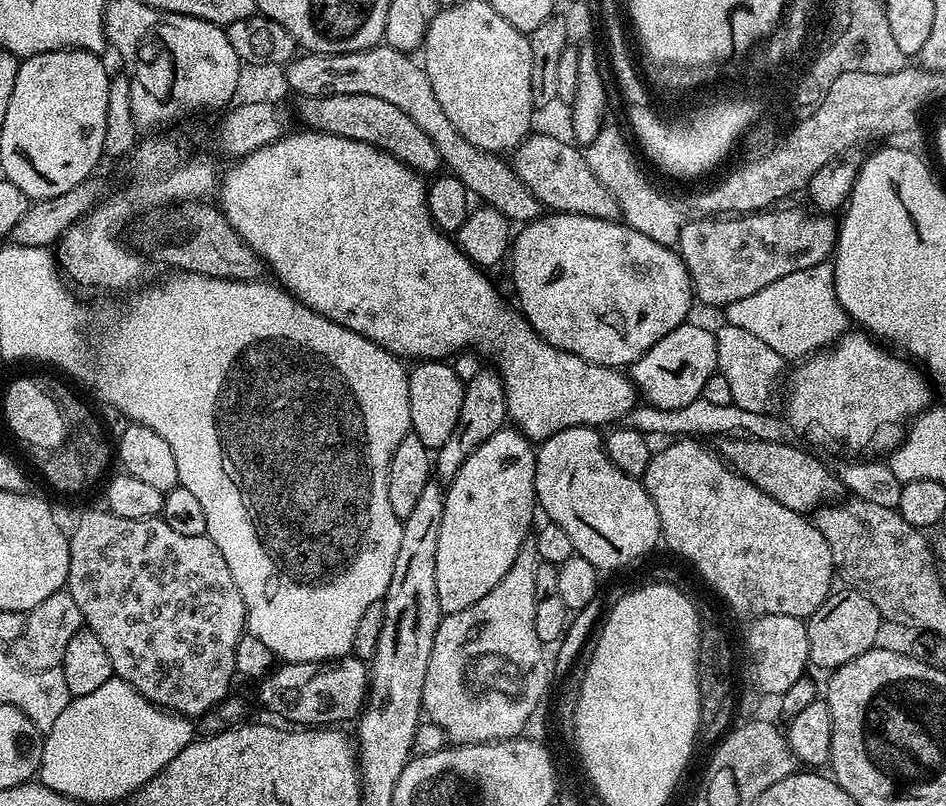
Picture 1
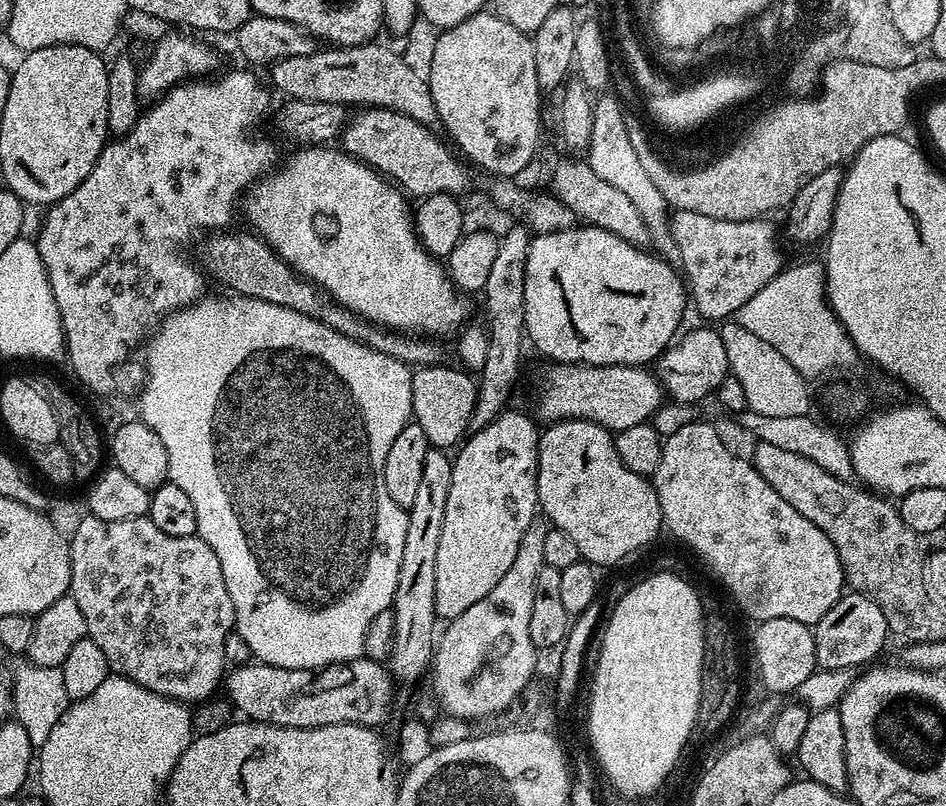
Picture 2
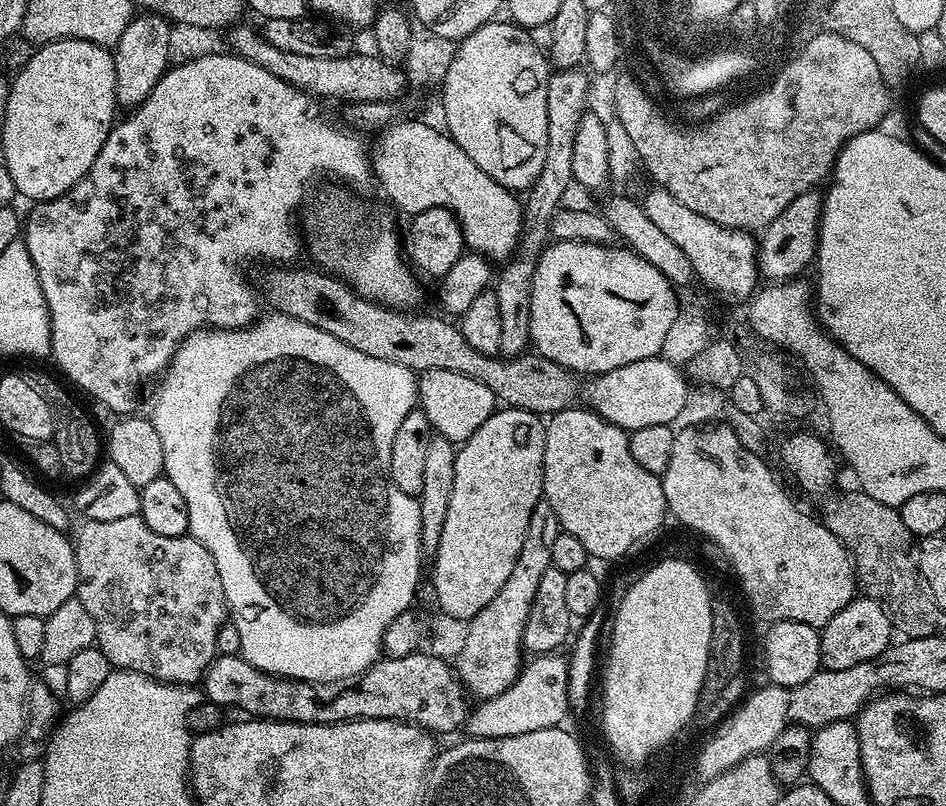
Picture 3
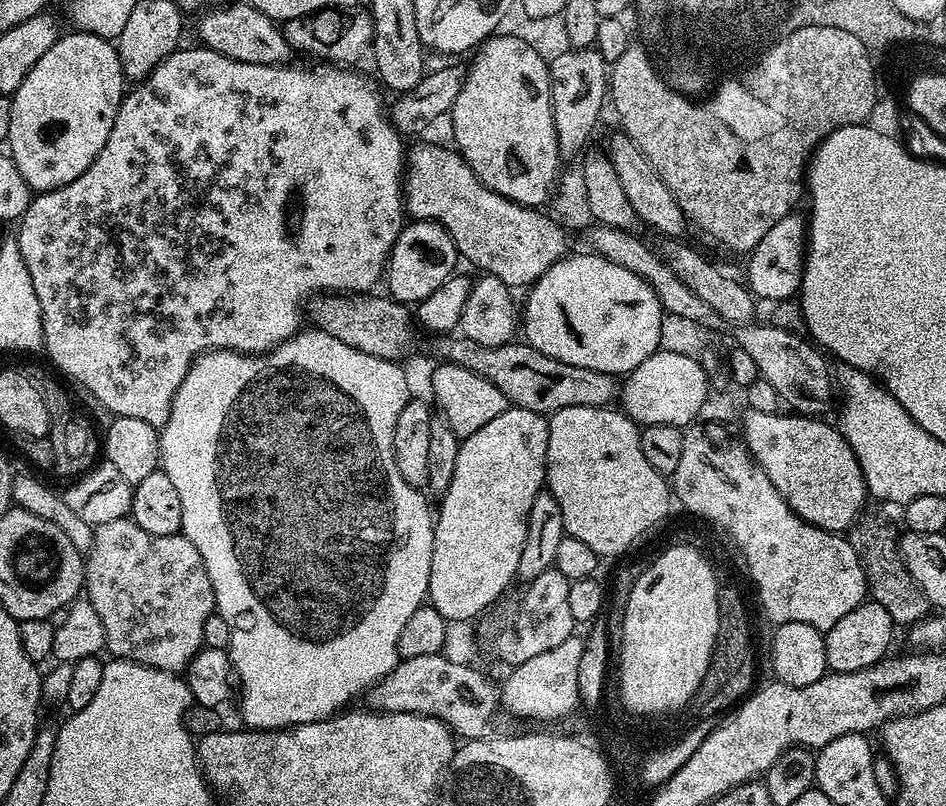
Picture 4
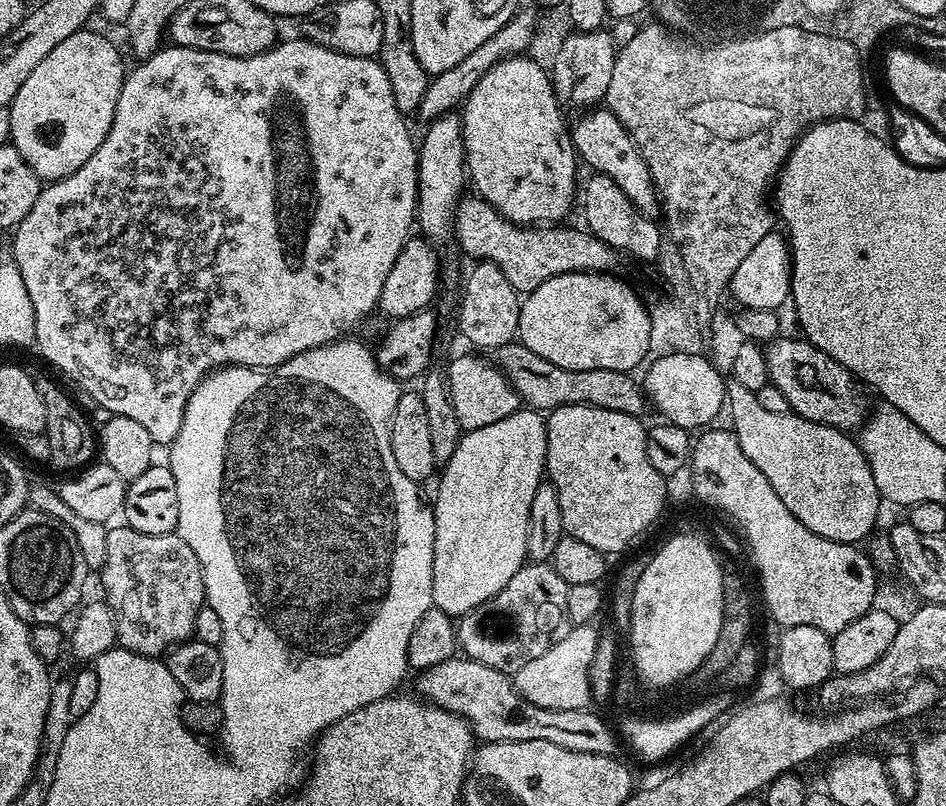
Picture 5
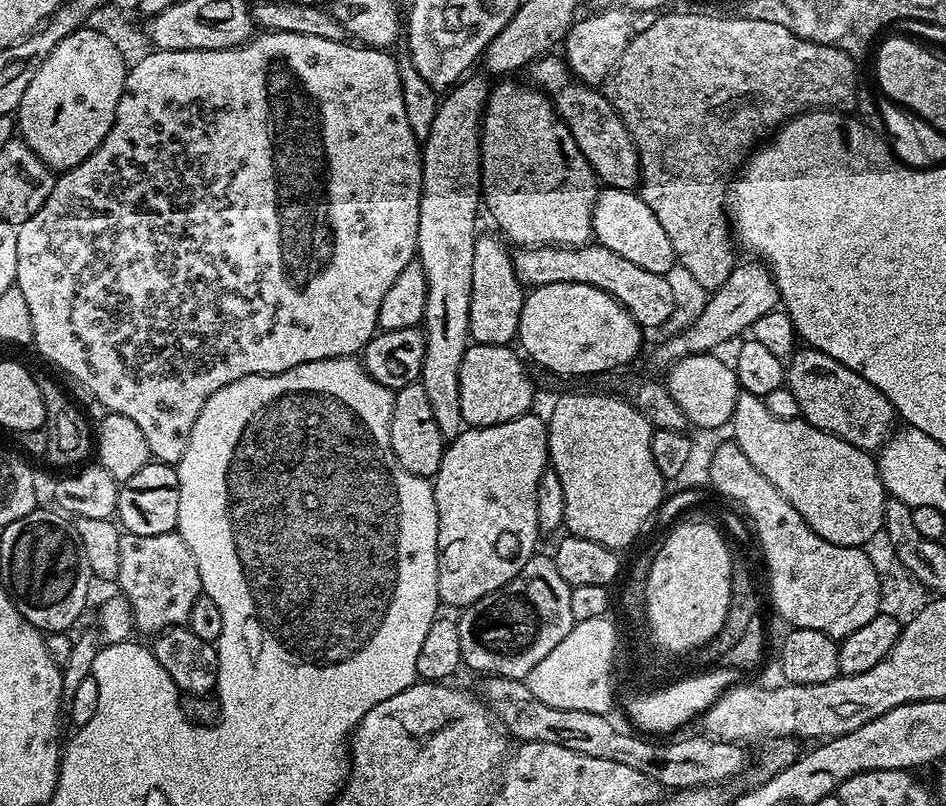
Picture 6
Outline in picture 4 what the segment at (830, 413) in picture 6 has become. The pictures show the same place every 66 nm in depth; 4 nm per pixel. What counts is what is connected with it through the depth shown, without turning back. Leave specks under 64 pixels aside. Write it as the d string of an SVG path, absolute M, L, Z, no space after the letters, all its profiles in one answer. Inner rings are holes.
M753 322L743 325L742 337L736 340L754 358L759 377L780 390L781 401L793 407L793 411L807 416L818 416L826 409L834 396L834 380L825 355L807 339L802 340L792 332L776 326L760 326Z

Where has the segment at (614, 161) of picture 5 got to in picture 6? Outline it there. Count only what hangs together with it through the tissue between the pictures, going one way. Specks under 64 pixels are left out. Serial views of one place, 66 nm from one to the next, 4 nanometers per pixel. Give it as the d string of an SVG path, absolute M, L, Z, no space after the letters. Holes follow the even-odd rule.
M556 54L541 56L530 65L531 72L531 83L550 97L557 116L570 130L586 162L590 162L597 181L610 188L635 189L641 181L638 150L622 118L616 113L603 91L576 79L568 68L568 64Z

